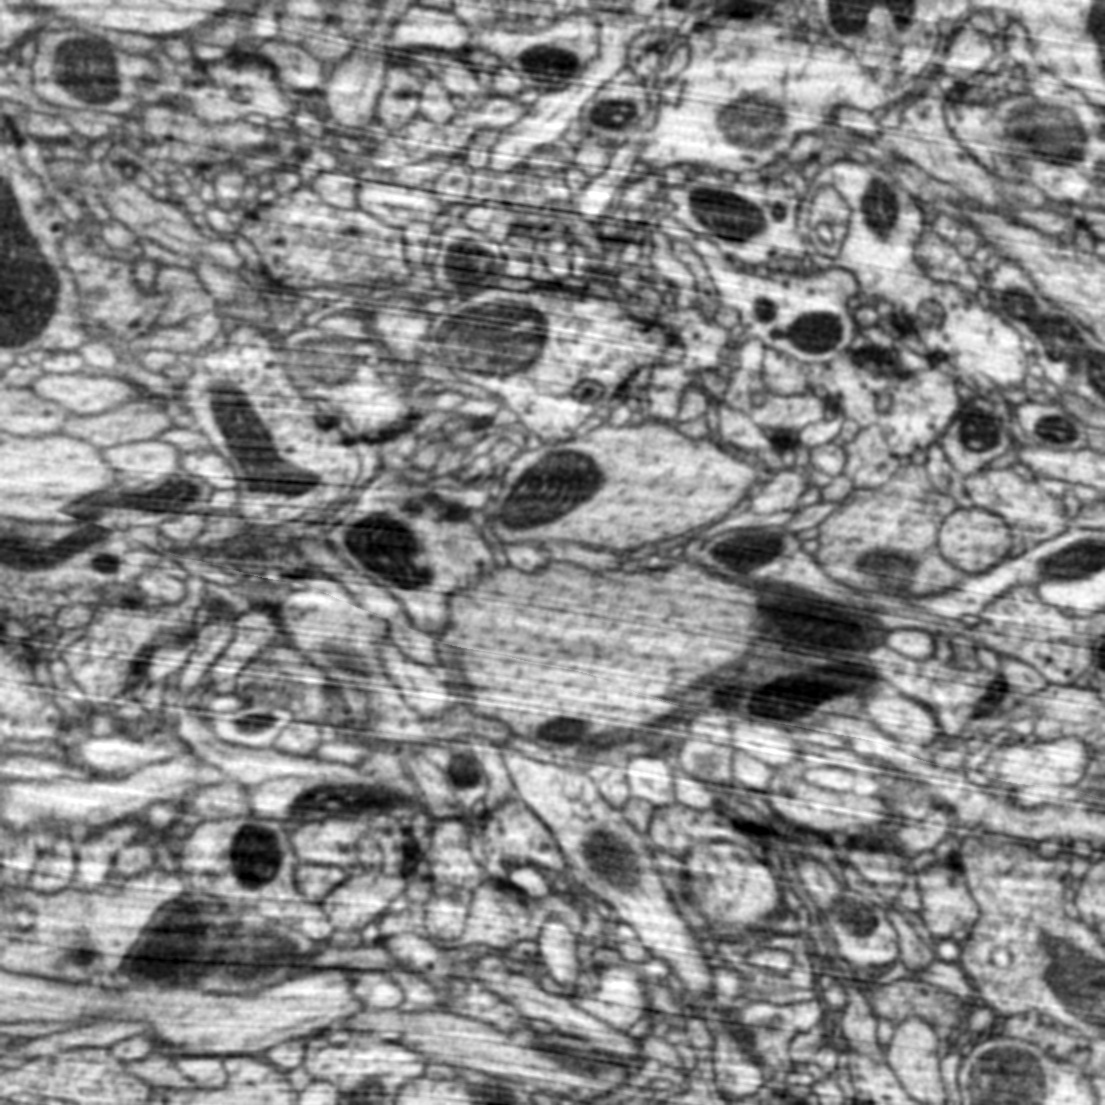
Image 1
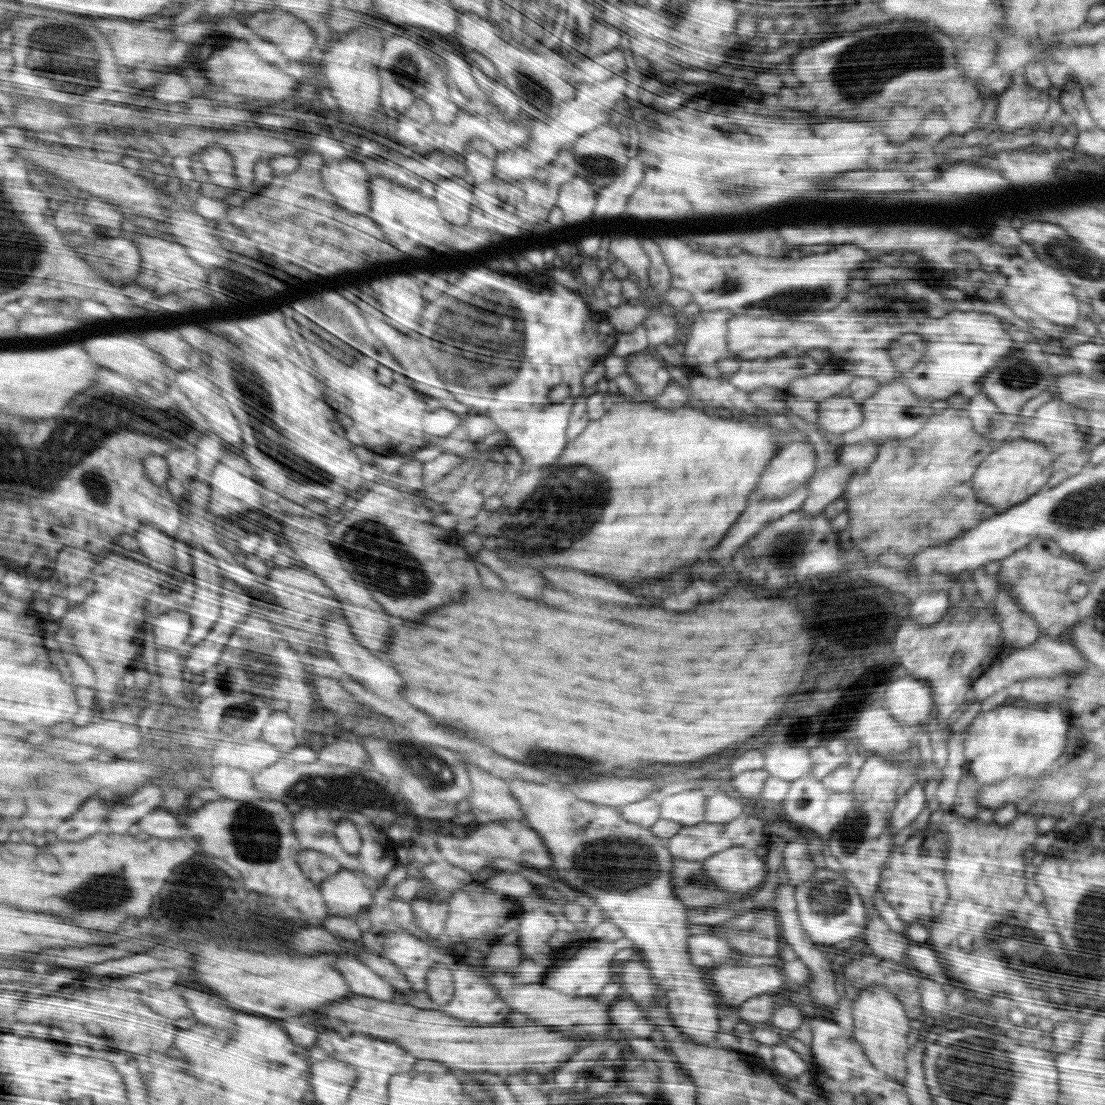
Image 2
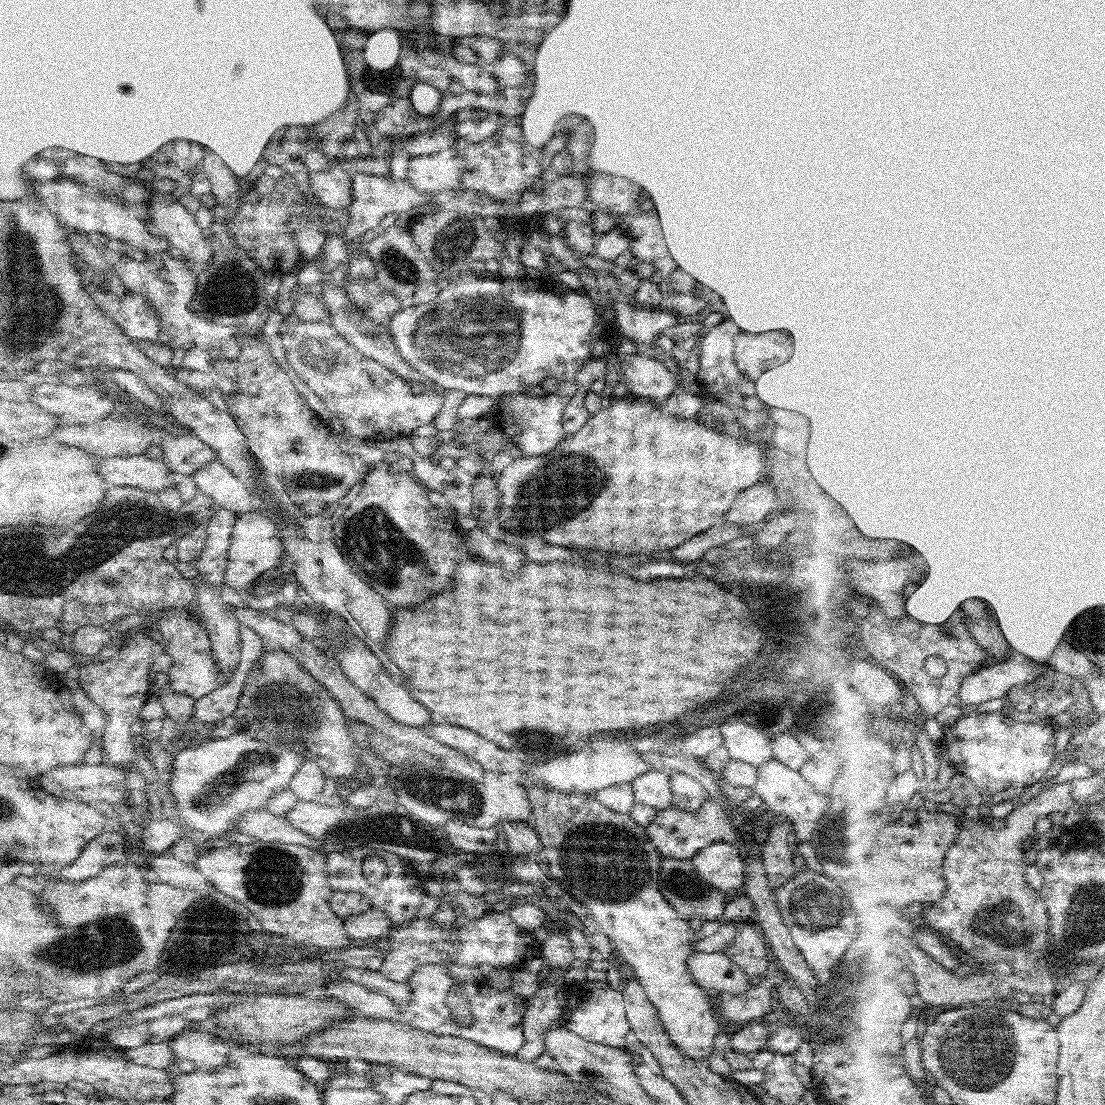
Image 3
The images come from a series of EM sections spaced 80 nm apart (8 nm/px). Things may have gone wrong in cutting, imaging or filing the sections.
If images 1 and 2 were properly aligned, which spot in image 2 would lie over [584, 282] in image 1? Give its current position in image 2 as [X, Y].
[554, 271]

